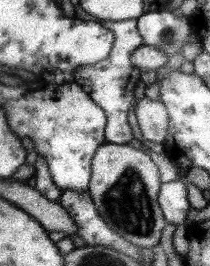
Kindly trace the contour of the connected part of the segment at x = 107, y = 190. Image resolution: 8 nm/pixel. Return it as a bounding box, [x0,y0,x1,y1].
[89,143,167,249]

